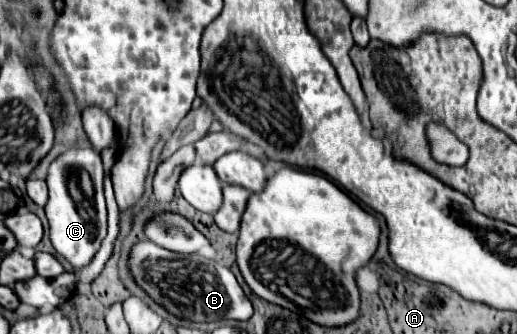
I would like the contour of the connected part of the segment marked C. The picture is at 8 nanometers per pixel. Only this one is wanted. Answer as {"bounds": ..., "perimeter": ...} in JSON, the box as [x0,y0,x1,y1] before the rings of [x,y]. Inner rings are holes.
{"bounds":[46,149,106,269],"perimeter":[[[78,149],[60,155],[48,171],[48,189],[50,199],[46,205],[46,217],[50,223],[50,241],[54,249],[74,267],[84,269],[92,263],[94,255],[98,253],[106,233],[106,201],[104,201],[104,165],[100,153],[94,149]],[[88,177],[92,185],[92,193],[84,193],[82,179]],[[78,191],[78,197],[76,197]]]}

